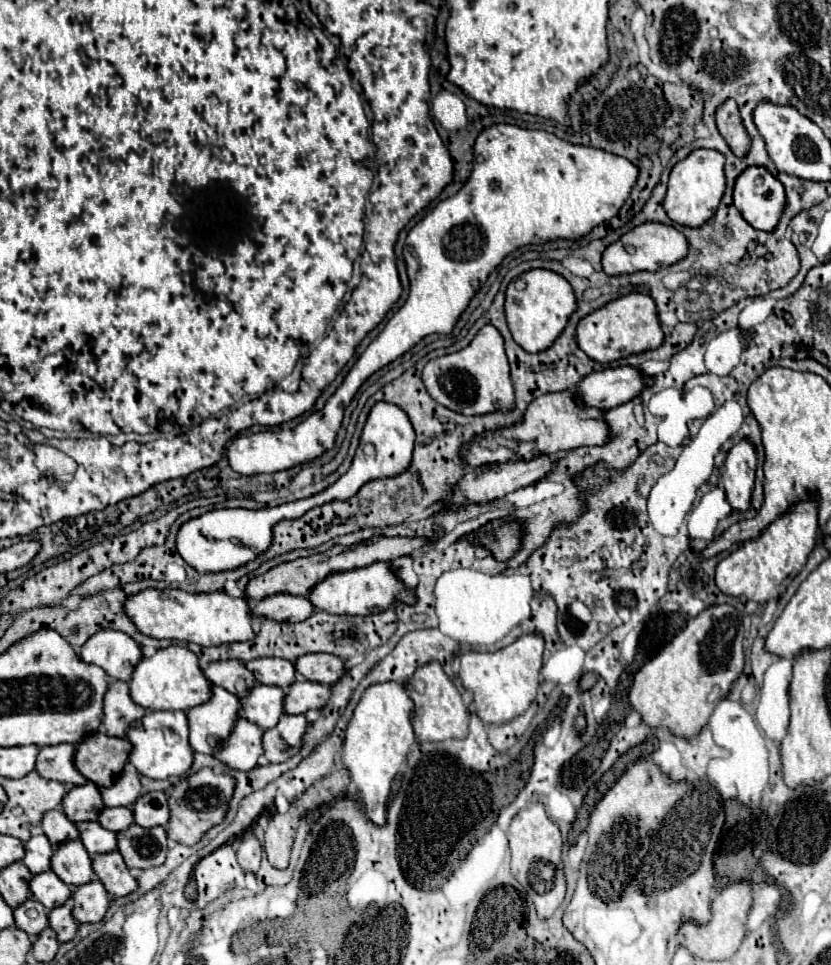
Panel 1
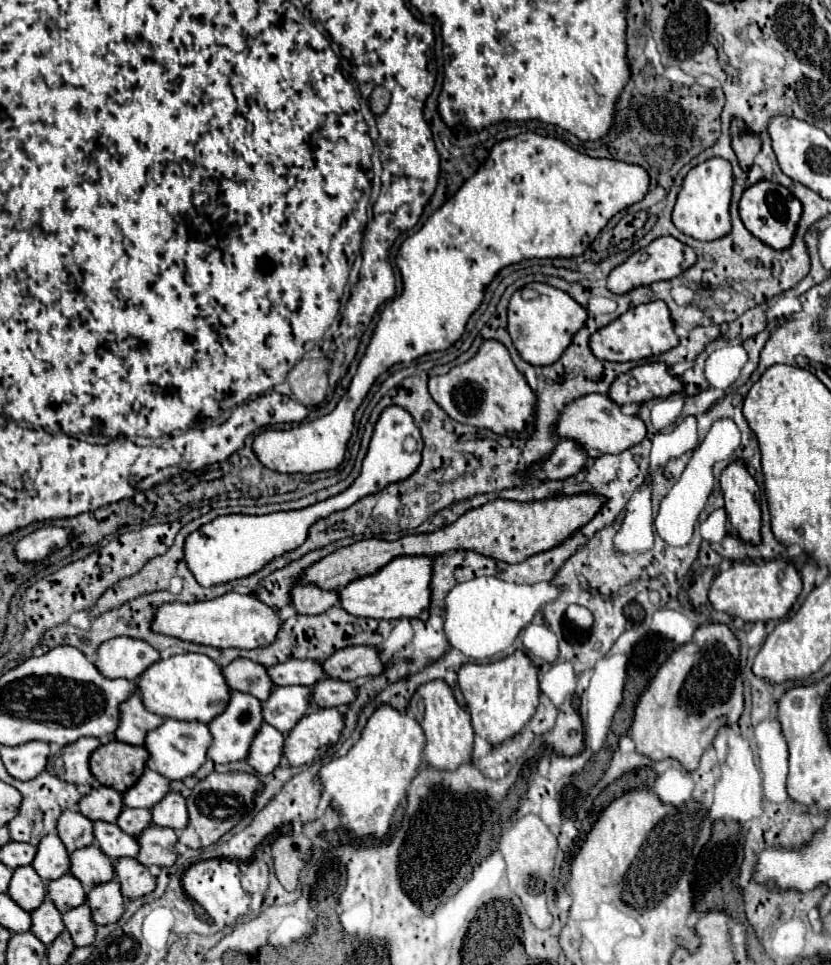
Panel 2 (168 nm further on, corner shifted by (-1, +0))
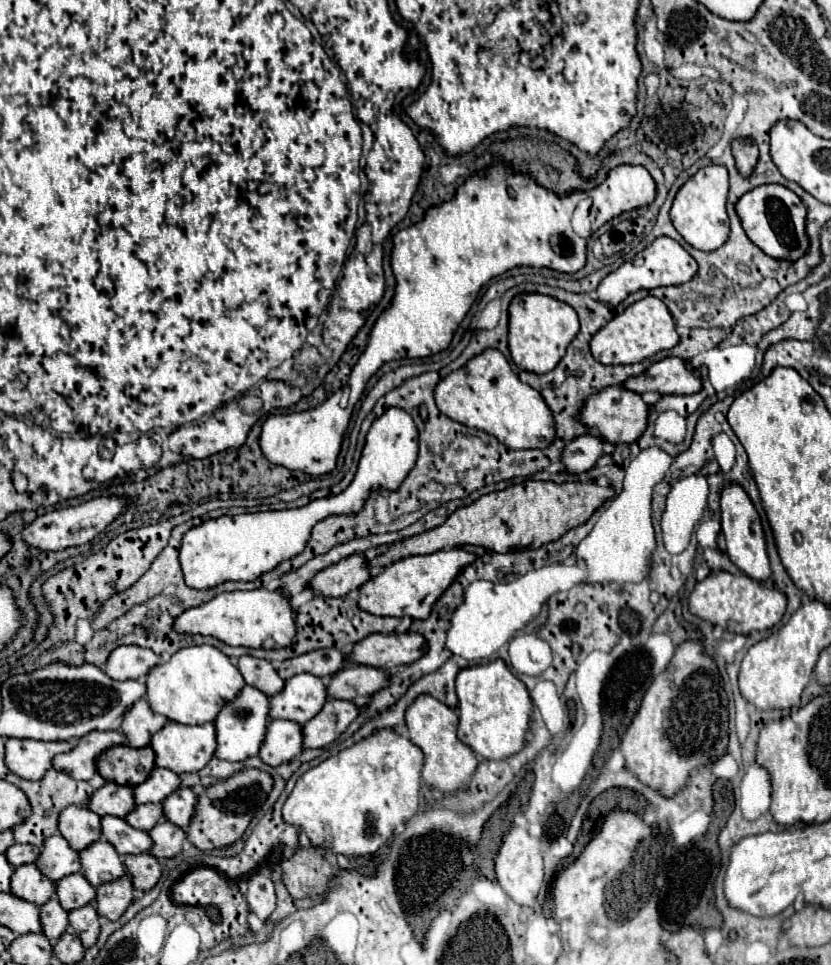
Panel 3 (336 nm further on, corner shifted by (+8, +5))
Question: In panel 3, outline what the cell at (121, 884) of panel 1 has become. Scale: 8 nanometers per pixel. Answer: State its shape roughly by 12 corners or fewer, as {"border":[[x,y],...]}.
{"border":[[148,852],[126,856],[134,888],[152,890],[164,866]]}

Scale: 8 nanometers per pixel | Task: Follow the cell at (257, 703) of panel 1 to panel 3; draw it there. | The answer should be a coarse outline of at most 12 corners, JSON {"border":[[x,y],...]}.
{"border":[[298,674],[270,704],[270,718],[300,724],[328,700],[324,680]]}

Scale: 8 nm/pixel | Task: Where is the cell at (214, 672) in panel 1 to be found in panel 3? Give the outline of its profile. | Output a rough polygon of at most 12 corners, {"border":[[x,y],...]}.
{"border":[[242,656],[238,668],[246,684],[268,696],[284,680],[268,660]]}

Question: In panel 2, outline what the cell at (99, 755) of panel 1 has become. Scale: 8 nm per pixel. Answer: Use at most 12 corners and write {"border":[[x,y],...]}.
{"border":[[117,739],[93,751],[101,785],[123,793],[139,779],[149,753]]}

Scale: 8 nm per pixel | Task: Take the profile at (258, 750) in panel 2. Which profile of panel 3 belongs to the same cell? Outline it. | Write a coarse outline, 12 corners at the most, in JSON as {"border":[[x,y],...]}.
{"border":[[272,720],[260,748],[262,762],[280,766],[298,756],[302,726]]}

